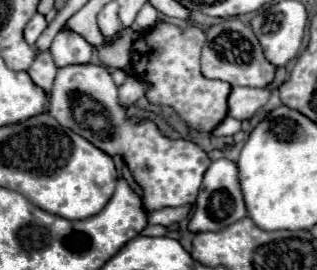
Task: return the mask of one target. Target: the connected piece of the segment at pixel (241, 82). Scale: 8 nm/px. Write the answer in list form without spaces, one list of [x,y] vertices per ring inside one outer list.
[[[231,18],[207,30],[207,42],[201,52],[201,72],[209,80],[223,80],[229,82],[231,86],[261,88],[273,80],[275,66],[265,60],[261,44],[253,34],[251,26],[237,18]]]

